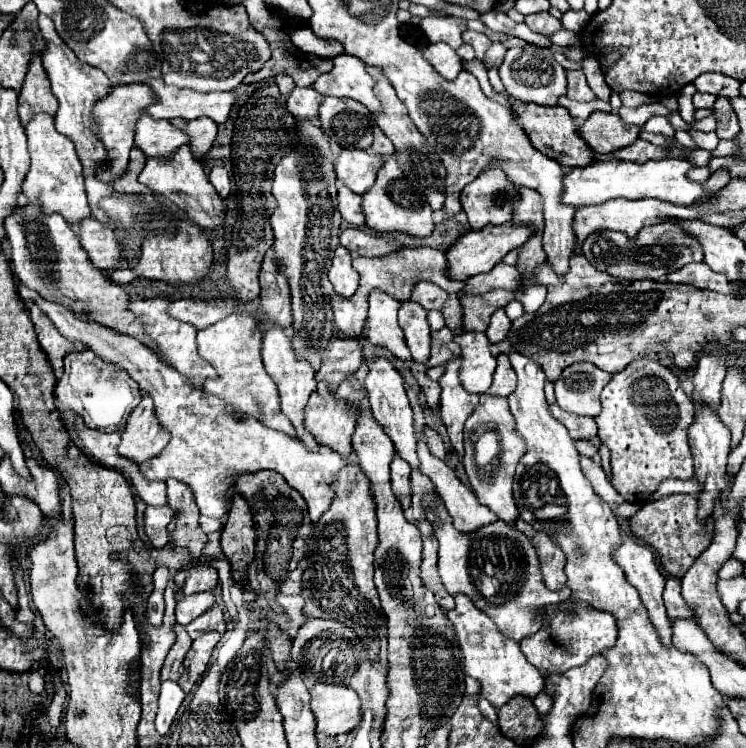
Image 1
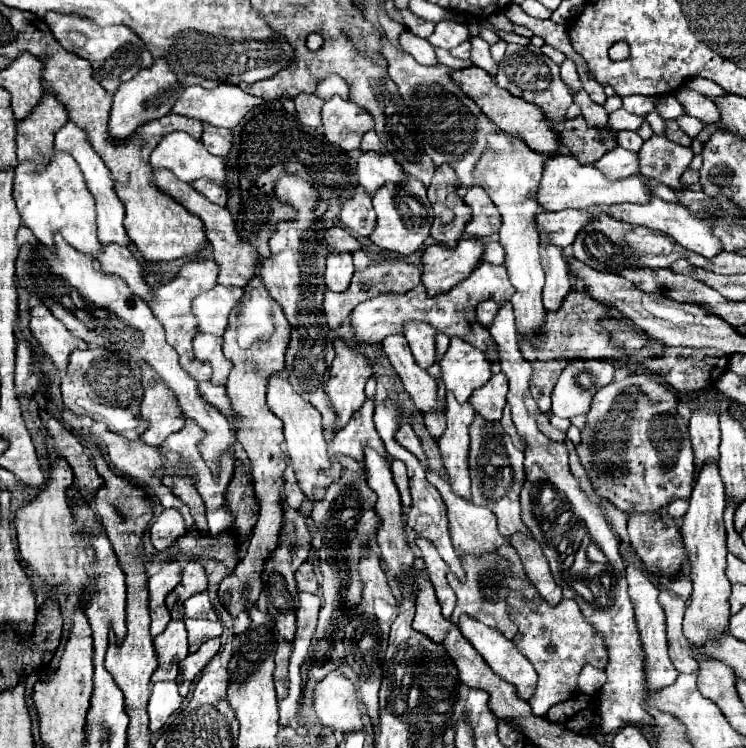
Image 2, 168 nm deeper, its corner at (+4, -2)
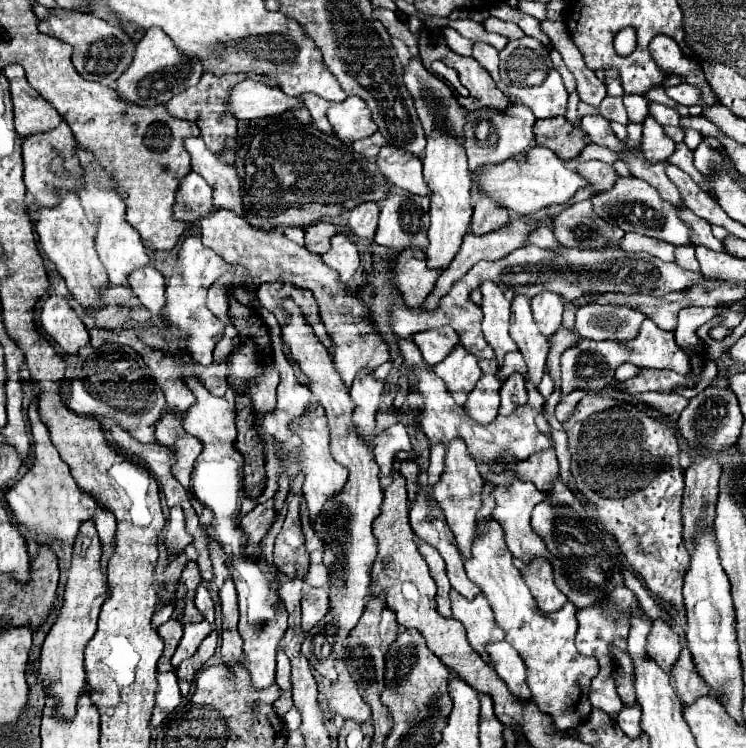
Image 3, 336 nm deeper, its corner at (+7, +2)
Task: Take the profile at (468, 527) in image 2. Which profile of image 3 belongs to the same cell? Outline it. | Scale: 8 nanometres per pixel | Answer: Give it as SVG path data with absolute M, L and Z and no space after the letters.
M488 518L476 524L476 536L472 542L472 556L462 558L468 578L480 586L496 616L496 624L506 632L506 640L518 650L528 668L528 688L536 706L550 714L556 728L568 732L582 724L592 706L588 702L590 682L598 674L598 660L582 656L574 646L576 636L576 608L570 600L556 612L542 612L536 600L512 564L512 554L506 548L502 526Z

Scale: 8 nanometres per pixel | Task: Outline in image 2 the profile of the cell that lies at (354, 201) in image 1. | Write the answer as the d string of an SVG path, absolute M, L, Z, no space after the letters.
M357 192L351 200L341 206L341 222L353 230L357 236L369 236L375 230L377 218L371 206L371 196L367 192Z

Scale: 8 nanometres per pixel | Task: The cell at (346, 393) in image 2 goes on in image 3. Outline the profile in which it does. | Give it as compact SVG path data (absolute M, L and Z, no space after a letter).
M214 210L208 216L200 220L202 228L202 242L204 246L218 252L230 266L242 266L246 268L244 282L274 282L274 280L286 280L300 288L310 288L318 306L320 306L320 318L328 330L328 336L332 340L332 362L336 372L340 374L346 388L352 386L352 380L360 370L374 372L380 364L390 360L388 346L380 338L380 334L372 328L372 322L368 318L368 310L364 304L346 290L346 286L338 280L338 274L326 264L322 264L320 256L308 252L306 248L294 244L292 240L284 238L278 230L274 232L260 232L252 228L242 216L230 212L230 210Z

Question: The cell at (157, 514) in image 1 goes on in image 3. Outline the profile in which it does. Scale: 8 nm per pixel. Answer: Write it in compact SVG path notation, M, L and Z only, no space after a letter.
M178 506L170 508L170 516L162 530L162 538L164 538L164 546L170 554L180 554L192 542L192 536L184 528L182 508L178 508Z

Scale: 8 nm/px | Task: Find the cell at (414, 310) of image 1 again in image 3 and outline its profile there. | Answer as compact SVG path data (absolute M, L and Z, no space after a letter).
M442 326L442 328L434 328L434 330L416 332L412 336L412 340L420 348L424 362L434 366L434 364L442 362L442 358L458 344L458 334L450 326Z

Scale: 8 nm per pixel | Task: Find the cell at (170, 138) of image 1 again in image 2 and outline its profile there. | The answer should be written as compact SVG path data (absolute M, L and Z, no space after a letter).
M187 132L167 134L151 152L151 166L155 170L165 168L183 182L209 178L211 182L225 186L227 180L223 158L213 156Z

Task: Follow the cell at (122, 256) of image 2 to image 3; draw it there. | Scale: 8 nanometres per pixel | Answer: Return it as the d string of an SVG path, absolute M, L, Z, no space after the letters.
M144 266L144 268L130 272L128 282L130 282L134 294L140 298L140 302L152 314L158 314L164 304L164 276L156 268Z

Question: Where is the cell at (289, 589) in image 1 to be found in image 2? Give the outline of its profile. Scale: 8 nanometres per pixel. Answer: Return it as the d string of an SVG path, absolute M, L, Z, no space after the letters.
M309 562L301 564L301 568L295 572L295 580L297 580L297 590L299 592L319 594L319 582L317 582L317 576L315 576L313 566Z

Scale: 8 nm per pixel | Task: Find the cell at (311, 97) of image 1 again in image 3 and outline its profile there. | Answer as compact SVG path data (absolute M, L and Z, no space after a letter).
M302 94L300 98L302 98L304 106L312 114L312 126L318 128L320 132L328 132L330 134L332 128L330 128L328 120L326 120L326 108L330 106L330 102L324 100L324 98L320 98L320 96L316 96L316 94Z

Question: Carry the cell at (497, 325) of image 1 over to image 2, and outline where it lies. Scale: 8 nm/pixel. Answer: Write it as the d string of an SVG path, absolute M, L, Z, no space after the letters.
M485 300L477 306L477 320L483 324L483 326L489 326L497 314L497 304L493 300Z

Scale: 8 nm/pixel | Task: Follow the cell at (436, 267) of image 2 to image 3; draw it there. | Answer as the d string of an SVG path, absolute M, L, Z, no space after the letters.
M410 248L402 250L394 268L396 274L396 288L404 296L404 302L410 308L418 308L424 304L426 296L434 290L434 284L442 270L428 268L426 264L426 254L420 248Z

